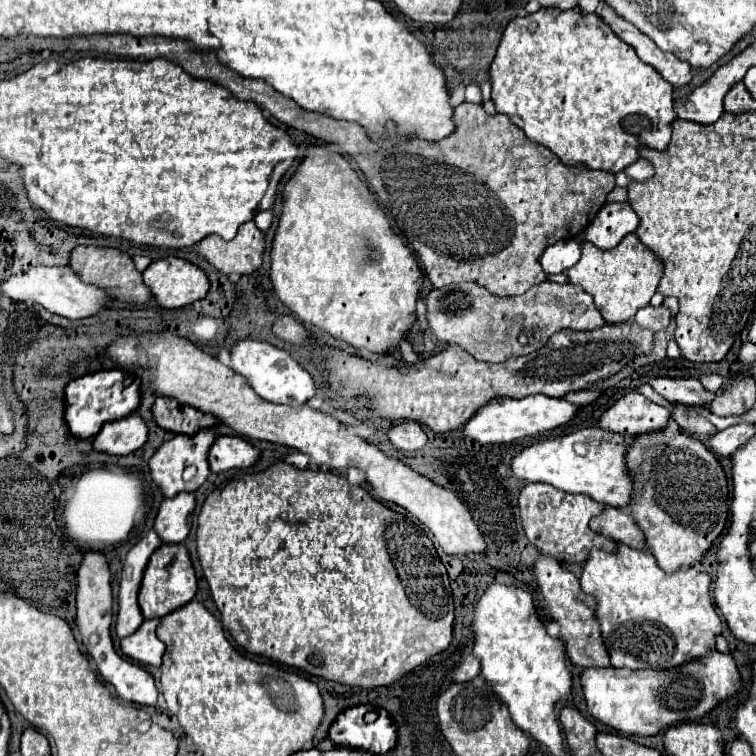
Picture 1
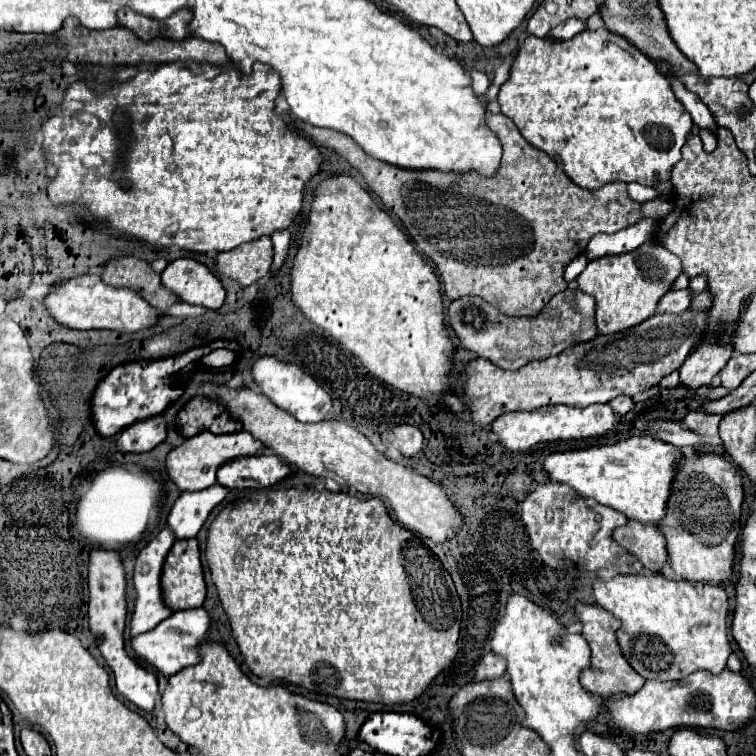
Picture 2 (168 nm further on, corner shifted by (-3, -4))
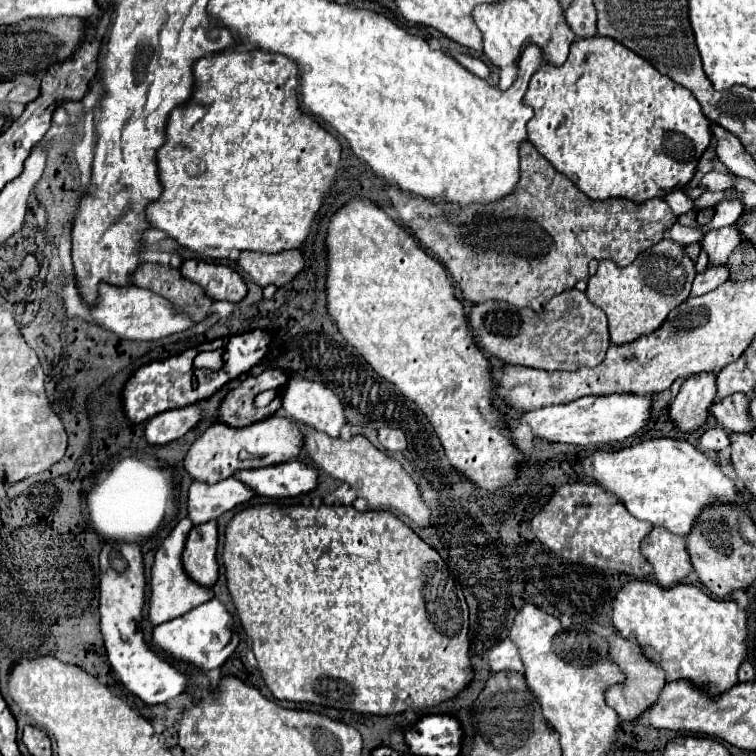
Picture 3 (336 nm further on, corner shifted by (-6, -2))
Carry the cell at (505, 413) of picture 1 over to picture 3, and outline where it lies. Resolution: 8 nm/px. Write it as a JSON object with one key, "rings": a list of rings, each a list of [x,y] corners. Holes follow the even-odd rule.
{"rings":[[[588,395],[580,397],[568,405],[554,405],[536,409],[532,413],[524,413],[520,423],[532,427],[534,437],[572,443],[572,445],[596,445],[596,443],[614,443],[624,441],[636,431],[640,431],[650,419],[652,399],[636,397],[636,395]]]}

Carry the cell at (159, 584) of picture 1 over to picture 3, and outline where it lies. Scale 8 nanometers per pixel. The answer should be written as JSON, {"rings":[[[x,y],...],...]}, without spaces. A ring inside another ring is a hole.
{"rings":[[[216,521],[192,527],[184,545],[182,565],[186,575],[202,587],[212,587],[218,579],[216,547],[218,547]]]}

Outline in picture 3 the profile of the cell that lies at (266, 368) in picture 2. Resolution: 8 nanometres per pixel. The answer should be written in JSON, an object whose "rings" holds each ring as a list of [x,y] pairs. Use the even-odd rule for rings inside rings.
{"rings":[[[290,377],[280,395],[284,417],[292,421],[308,423],[330,437],[338,437],[342,425],[346,423],[340,399],[326,385]]]}

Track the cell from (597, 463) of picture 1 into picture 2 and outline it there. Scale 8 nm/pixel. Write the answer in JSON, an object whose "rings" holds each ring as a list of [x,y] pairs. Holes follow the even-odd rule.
{"rings":[[[641,435],[617,441],[613,445],[595,445],[581,451],[553,453],[545,459],[545,471],[551,479],[571,485],[577,493],[591,497],[615,511],[621,511],[633,521],[657,525],[659,519],[665,517],[671,485],[681,459],[681,449],[665,441]]]}

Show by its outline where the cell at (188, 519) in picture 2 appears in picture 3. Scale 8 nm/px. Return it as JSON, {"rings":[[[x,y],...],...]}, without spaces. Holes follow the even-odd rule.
{"rings":[[[228,477],[228,481],[218,481],[216,485],[194,481],[188,491],[188,517],[194,525],[202,525],[252,497],[254,491],[234,477]]]}

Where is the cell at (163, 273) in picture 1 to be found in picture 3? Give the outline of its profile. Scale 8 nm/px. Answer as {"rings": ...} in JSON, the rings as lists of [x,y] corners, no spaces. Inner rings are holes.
{"rings":[[[188,259],[180,267],[180,275],[200,285],[206,291],[206,295],[214,301],[238,303],[246,295],[246,285],[242,277],[224,265]]]}

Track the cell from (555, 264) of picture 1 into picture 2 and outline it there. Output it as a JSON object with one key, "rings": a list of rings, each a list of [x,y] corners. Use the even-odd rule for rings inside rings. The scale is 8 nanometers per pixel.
{"rings":[[[579,255],[579,257],[575,257],[569,265],[567,265],[567,269],[565,269],[565,279],[567,281],[573,281],[583,269],[585,269],[585,255]]]}

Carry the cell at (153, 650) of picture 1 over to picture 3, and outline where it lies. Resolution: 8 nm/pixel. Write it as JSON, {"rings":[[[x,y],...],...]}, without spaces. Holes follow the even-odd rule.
{"rings":[[[210,599],[194,607],[192,611],[154,627],[152,643],[164,653],[168,653],[170,657],[174,657],[176,661],[210,671],[210,669],[218,669],[236,649],[238,637],[232,639],[232,631],[234,631],[234,621],[228,609],[218,599]]]}

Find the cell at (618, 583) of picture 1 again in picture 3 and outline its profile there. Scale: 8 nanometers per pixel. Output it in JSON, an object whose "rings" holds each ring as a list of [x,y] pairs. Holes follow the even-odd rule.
{"rings":[[[628,581],[624,583],[616,597],[614,597],[614,615],[612,615],[614,627],[622,635],[634,633],[642,653],[648,661],[656,663],[660,669],[666,673],[666,681],[676,681],[676,679],[690,679],[696,685],[706,685],[710,695],[722,693],[736,685],[738,677],[736,671],[740,663],[746,657],[746,613],[738,609],[734,601],[728,599],[712,599],[706,595],[702,589],[696,585],[688,583],[678,583],[668,589],[660,587],[656,581]]]}

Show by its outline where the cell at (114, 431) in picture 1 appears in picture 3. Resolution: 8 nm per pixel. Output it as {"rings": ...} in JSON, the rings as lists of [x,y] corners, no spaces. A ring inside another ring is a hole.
{"rings":[[[182,407],[160,413],[152,417],[144,427],[144,439],[150,445],[166,445],[174,439],[180,439],[188,429],[200,421],[200,407]]]}

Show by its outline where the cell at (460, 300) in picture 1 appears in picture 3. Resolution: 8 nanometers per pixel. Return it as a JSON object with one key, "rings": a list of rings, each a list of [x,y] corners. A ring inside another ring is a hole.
{"rings":[[[568,289],[556,295],[540,315],[532,309],[516,309],[508,303],[484,301],[470,309],[468,323],[478,345],[490,355],[504,363],[546,371],[574,371],[584,365],[594,367],[604,359],[610,345],[604,311],[590,303],[586,293],[578,289]]]}

